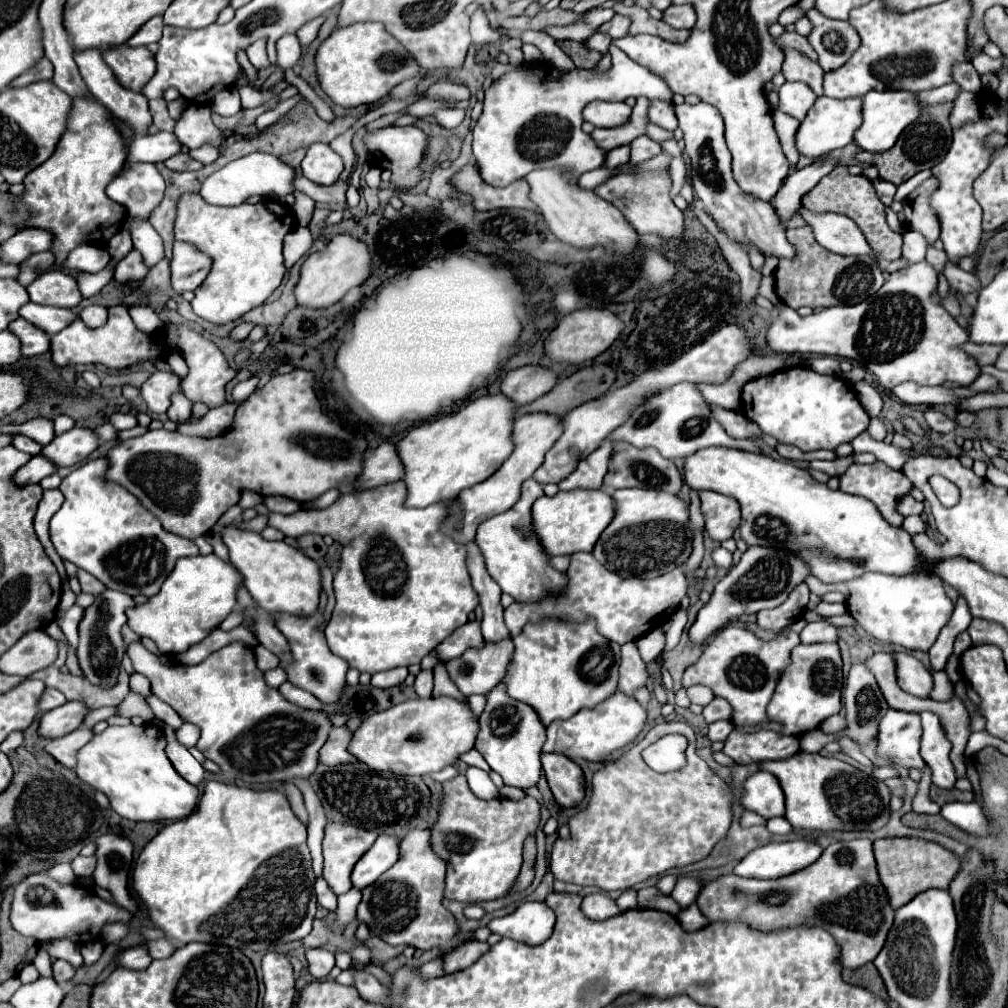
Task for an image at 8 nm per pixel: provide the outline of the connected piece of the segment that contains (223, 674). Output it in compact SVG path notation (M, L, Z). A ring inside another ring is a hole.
M139 640L127 646L127 656L135 672L143 674L151 682L151 692L167 702L185 722L191 722L201 728L201 738L197 742L197 750L205 754L205 758L213 760L221 766L225 776L235 780L243 780L247 784L271 784L271 782L289 782L295 778L309 778L311 772L319 764L319 750L327 740L331 730L331 722L325 712L303 710L291 702L287 702L279 690L269 688L263 680L263 672L255 666L253 648L233 642L211 656L207 656L201 664L195 666L165 666L159 662L155 654L151 654Z

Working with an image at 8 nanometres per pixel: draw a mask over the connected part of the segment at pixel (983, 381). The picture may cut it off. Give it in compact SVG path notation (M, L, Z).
M979 374L979 378L975 378L973 384L969 384L967 388L975 390L975 392L999 392L999 380L995 376L989 376L989 374Z

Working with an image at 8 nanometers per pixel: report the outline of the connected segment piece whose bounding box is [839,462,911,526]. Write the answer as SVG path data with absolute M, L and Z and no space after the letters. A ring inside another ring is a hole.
M883 462L851 464L839 480L839 490L865 496L879 508L887 522L901 526L903 516L895 512L895 506L911 490L911 482L901 470L891 470Z

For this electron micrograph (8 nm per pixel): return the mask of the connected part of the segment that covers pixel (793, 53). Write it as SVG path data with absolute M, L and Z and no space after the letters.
M783 50L785 62L783 62L783 76L785 80L801 80L813 88L817 96L823 94L823 68L813 62L811 58L803 58L797 50Z

